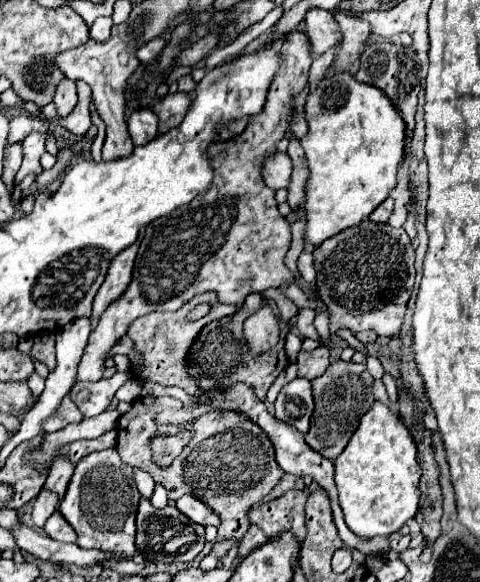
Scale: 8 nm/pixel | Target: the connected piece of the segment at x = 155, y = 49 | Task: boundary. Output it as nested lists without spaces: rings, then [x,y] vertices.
[[[155,38],[149,44],[139,46],[139,50],[135,52],[135,56],[137,56],[137,60],[141,64],[151,64],[159,56],[159,52],[163,50],[163,46],[165,46],[165,38]]]

